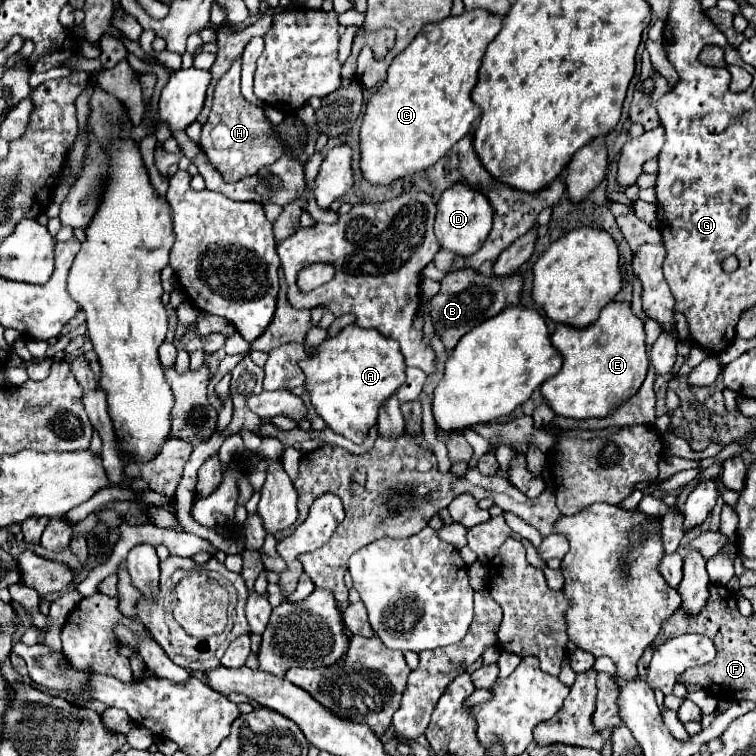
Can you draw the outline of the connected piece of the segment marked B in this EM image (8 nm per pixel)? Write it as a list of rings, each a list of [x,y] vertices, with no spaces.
[[[460,269],[448,273],[440,281],[440,291],[432,299],[428,299],[428,315],[434,323],[434,333],[442,339],[446,351],[452,351],[458,343],[458,339],[468,333],[478,323],[498,315],[502,309],[510,305],[518,305],[518,295],[522,289],[522,277],[510,275],[510,277],[482,277],[474,269]]]

